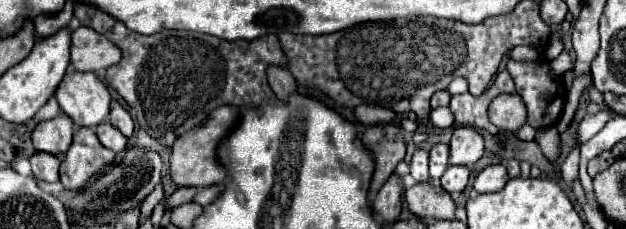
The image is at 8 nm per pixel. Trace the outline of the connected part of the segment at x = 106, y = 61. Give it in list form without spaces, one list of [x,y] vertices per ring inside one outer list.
[[[80,26],[72,32],[72,66],[78,72],[96,72],[120,62],[122,52],[106,34]]]

